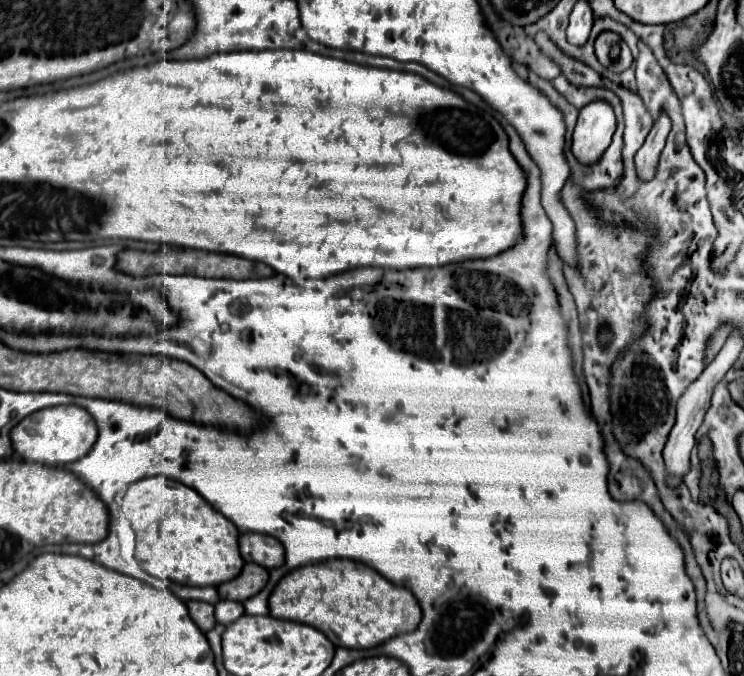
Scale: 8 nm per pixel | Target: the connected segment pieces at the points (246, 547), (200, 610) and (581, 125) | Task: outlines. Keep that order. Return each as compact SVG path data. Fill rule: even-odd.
M242 533L240 539L240 553L242 559L248 563L258 563L266 569L280 567L284 563L284 547L278 539L262 533Z
M188 601L186 607L188 607L188 613L190 613L192 621L200 627L202 633L210 631L216 625L214 607L210 603L206 603L206 601Z
M596 101L580 111L574 137L572 155L580 165L594 165L608 149L616 129L616 117L608 103Z

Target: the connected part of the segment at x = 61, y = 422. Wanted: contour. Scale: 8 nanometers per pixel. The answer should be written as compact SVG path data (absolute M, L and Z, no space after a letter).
M56 405L24 417L12 431L12 449L24 459L40 465L66 465L84 457L98 439L98 427L92 415L80 405Z

